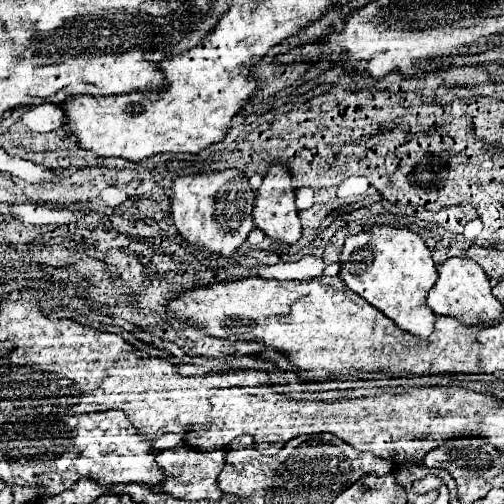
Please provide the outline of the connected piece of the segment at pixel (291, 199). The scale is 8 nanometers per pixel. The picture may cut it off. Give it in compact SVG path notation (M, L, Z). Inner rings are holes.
M271 165L259 191L255 197L255 207L253 207L253 221L255 225L273 241L293 245L301 239L301 223L295 207L295 189L291 185L291 175L289 169L283 165Z

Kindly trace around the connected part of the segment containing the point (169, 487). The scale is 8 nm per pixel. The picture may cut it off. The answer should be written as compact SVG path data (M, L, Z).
M179 445L175 449L157 453L157 463L167 473L159 491L169 491L173 497L181 497L181 499L189 499L189 501L203 501L203 499L219 501L219 497L223 495L221 489L217 487L217 475L221 473L221 469L225 465L225 449L197 451L195 447Z

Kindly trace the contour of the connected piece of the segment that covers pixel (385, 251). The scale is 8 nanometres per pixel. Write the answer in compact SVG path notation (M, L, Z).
M389 225L371 227L369 231L351 235L345 241L339 263L339 277L351 291L375 305L403 331L417 337L431 335L435 315L425 305L425 297L437 281L437 269L431 259L431 251L417 233Z

